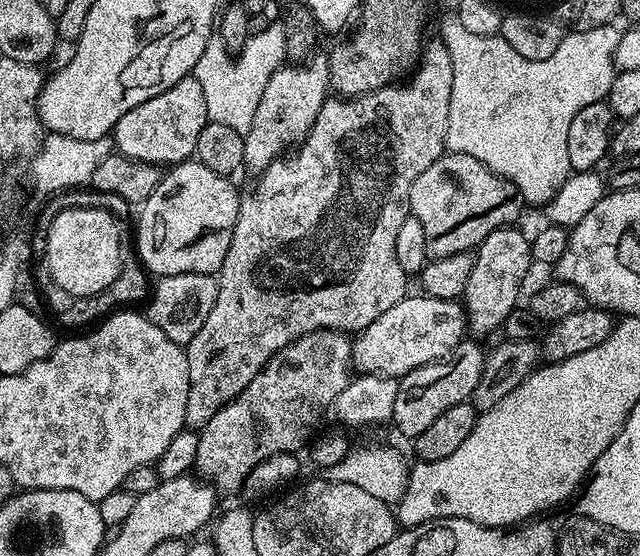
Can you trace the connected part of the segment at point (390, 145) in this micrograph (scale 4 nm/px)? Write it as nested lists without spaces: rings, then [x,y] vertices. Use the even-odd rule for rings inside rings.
[[[433,38],[430,44],[428,41],[421,49],[419,60],[420,63],[412,69],[411,75],[408,77],[410,80],[407,81],[406,84],[394,82],[390,84],[388,88],[380,88],[374,92],[369,92],[365,96],[326,98],[317,115],[317,121],[310,126],[309,132],[305,135],[304,140],[296,145],[288,154],[278,156],[277,159],[272,160],[266,168],[260,169],[258,176],[261,177],[254,182],[253,189],[251,189],[249,193],[244,193],[244,195],[241,196],[241,205],[239,206],[239,214],[235,222],[235,230],[231,234],[231,246],[227,246],[227,258],[223,258],[221,271],[216,273],[217,297],[215,298],[215,306],[211,306],[211,314],[207,314],[207,322],[203,322],[203,327],[199,329],[199,334],[195,334],[195,338],[191,338],[191,342],[185,348],[185,357],[187,358],[187,366],[189,367],[189,389],[187,390],[187,414],[185,415],[185,422],[190,429],[200,430],[207,422],[211,422],[212,416],[227,402],[231,402],[235,399],[247,386],[247,382],[251,382],[251,378],[255,378],[255,374],[259,374],[259,370],[263,370],[263,366],[267,366],[267,362],[271,357],[279,350],[286,348],[291,342],[303,338],[308,332],[322,332],[324,328],[346,334],[356,334],[364,330],[367,326],[371,326],[371,322],[375,322],[375,318],[379,318],[379,314],[384,314],[386,310],[391,310],[391,306],[395,306],[395,302],[399,302],[406,296],[407,288],[405,288],[405,280],[407,280],[407,273],[405,273],[403,266],[399,266],[399,262],[395,259],[395,234],[399,230],[399,226],[403,226],[405,217],[410,215],[409,195],[411,194],[411,186],[415,182],[415,178],[419,178],[419,174],[423,174],[423,170],[427,170],[427,166],[431,166],[431,162],[435,162],[440,156],[446,155],[445,135],[447,134],[447,114],[449,113],[449,103],[451,102],[451,58],[450,55],[447,54],[445,43],[439,38]]]

